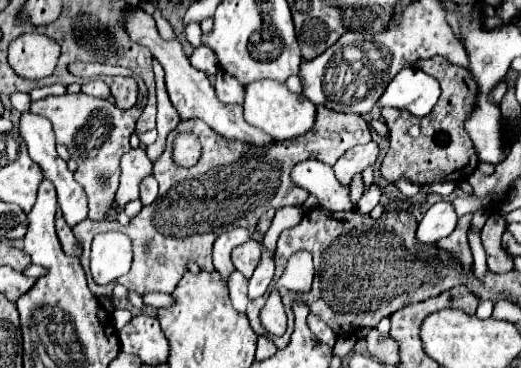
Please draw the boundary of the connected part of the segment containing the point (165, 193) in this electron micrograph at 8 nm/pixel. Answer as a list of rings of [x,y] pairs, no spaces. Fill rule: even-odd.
[[[318,106],[316,124],[314,124],[314,128],[312,128],[306,136],[300,136],[298,140],[274,142],[270,148],[254,148],[254,146],[246,146],[246,144],[230,142],[230,140],[226,140],[226,138],[218,136],[214,130],[210,130],[210,126],[206,126],[202,120],[182,120],[182,122],[178,124],[176,132],[190,132],[190,134],[198,136],[198,140],[200,140],[200,144],[202,144],[202,154],[200,154],[198,164],[194,164],[194,166],[190,166],[190,168],[180,168],[180,166],[174,162],[174,158],[172,158],[174,138],[168,138],[168,140],[166,140],[166,150],[164,150],[164,154],[160,156],[160,160],[156,160],[156,162],[154,162],[154,178],[160,182],[160,194],[158,194],[158,200],[154,200],[154,204],[150,204],[150,206],[142,208],[142,212],[140,212],[136,218],[132,218],[128,226],[120,226],[118,222],[112,222],[112,220],[94,222],[94,220],[90,220],[90,218],[86,218],[86,220],[82,220],[80,224],[76,224],[76,226],[74,226],[74,234],[76,234],[76,238],[80,240],[80,244],[82,244],[82,248],[84,248],[84,254],[82,254],[82,266],[84,266],[88,286],[90,286],[92,294],[96,294],[96,296],[112,296],[114,282],[116,282],[116,284],[126,286],[126,288],[128,288],[128,290],[132,290],[132,292],[138,292],[140,296],[150,294],[150,292],[168,292],[168,294],[170,294],[170,292],[174,292],[174,288],[176,288],[176,284],[182,280],[182,276],[188,272],[188,262],[196,262],[196,264],[198,264],[202,270],[206,270],[206,272],[214,272],[214,264],[212,264],[212,244],[214,244],[214,240],[216,240],[222,232],[226,232],[226,230],[230,230],[230,228],[240,228],[240,226],[242,226],[242,228],[254,228],[254,226],[258,224],[258,220],[260,220],[260,218],[262,218],[270,208],[278,210],[278,208],[282,208],[282,206],[302,206],[302,204],[306,202],[308,192],[306,192],[306,190],[302,190],[302,188],[298,188],[296,184],[290,184],[290,164],[294,164],[294,162],[298,162],[298,160],[304,160],[304,158],[316,158],[316,160],[322,160],[322,162],[326,162],[326,164],[332,164],[332,166],[334,166],[334,164],[336,164],[336,160],[338,160],[338,158],[340,158],[348,148],[352,148],[352,146],[356,146],[356,144],[368,144],[368,142],[370,142],[370,126],[366,124],[366,120],[364,120],[362,116],[356,116],[356,114],[338,114],[338,112],[334,112],[334,110],[326,108],[326,106]],[[104,230],[116,230],[116,232],[124,232],[126,236],[130,236],[132,246],[134,246],[134,262],[132,262],[132,268],[130,268],[130,272],[128,272],[126,276],[122,276],[122,278],[118,278],[118,280],[114,280],[114,282],[110,282],[110,284],[106,284],[106,286],[100,286],[100,284],[96,284],[96,282],[92,280],[92,274],[90,272],[90,253],[94,236],[96,236],[98,232],[104,232]]]

